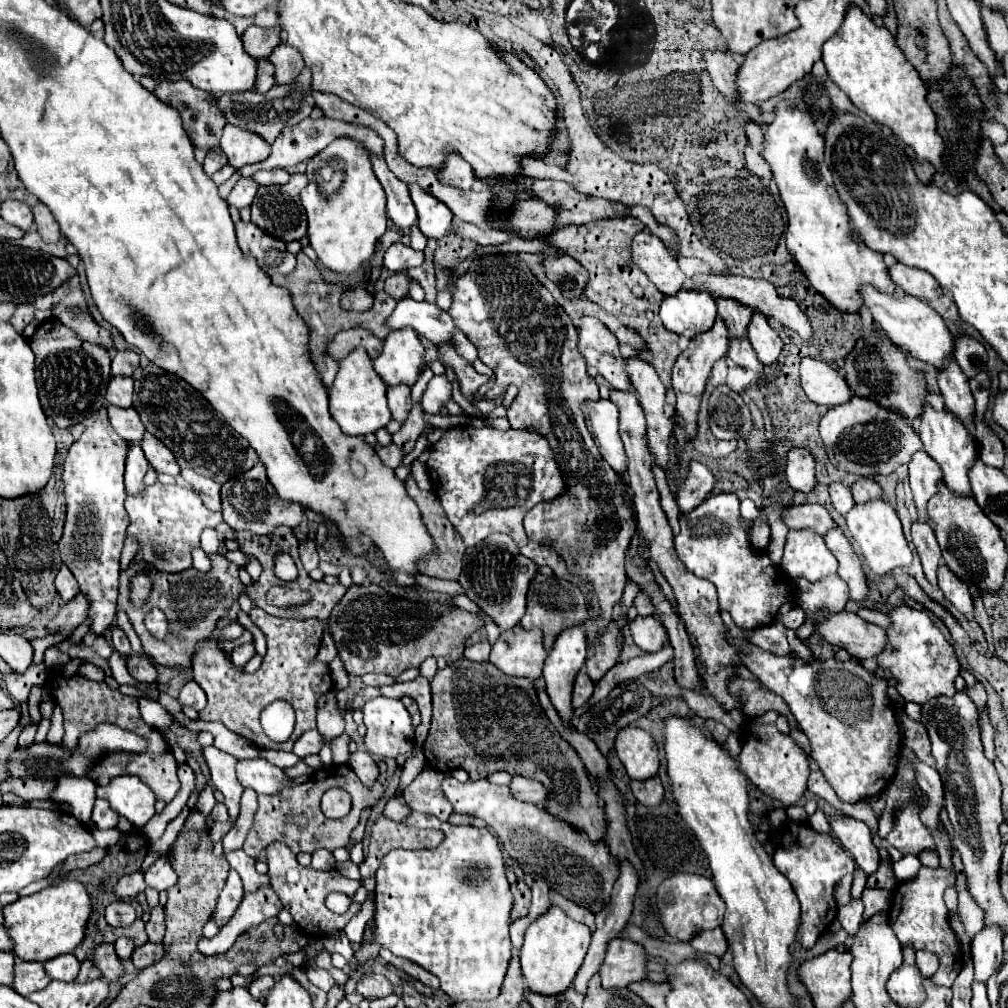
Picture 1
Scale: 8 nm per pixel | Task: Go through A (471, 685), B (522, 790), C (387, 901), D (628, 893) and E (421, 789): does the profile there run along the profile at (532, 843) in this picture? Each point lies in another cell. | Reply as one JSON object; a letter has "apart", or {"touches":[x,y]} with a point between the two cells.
{"A":{"touches":[561,822]},"B":{"touches":[519,800]},"C":{"touches":[496,838]},"D":{"touches":[612,888]},"E":{"touches":[444,795]}}

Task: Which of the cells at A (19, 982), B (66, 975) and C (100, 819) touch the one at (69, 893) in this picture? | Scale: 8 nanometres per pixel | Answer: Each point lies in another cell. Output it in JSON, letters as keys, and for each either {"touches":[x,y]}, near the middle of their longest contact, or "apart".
{"A":{"touches":[29,960]},"B":{"touches":[58,955]},"C":"apart"}

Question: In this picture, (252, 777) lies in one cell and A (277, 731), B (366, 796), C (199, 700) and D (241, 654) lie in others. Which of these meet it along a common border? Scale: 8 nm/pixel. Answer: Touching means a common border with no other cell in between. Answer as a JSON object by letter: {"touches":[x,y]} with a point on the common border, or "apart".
{"A":"apart","B":{"touches":[277,794]},"C":"apart","D":"apart"}

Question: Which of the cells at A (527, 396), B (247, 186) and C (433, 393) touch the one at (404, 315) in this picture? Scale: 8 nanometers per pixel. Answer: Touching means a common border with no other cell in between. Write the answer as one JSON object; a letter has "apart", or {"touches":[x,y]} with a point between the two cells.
{"A":{"touches":[452,318]},"B":"apart","C":"apart"}

